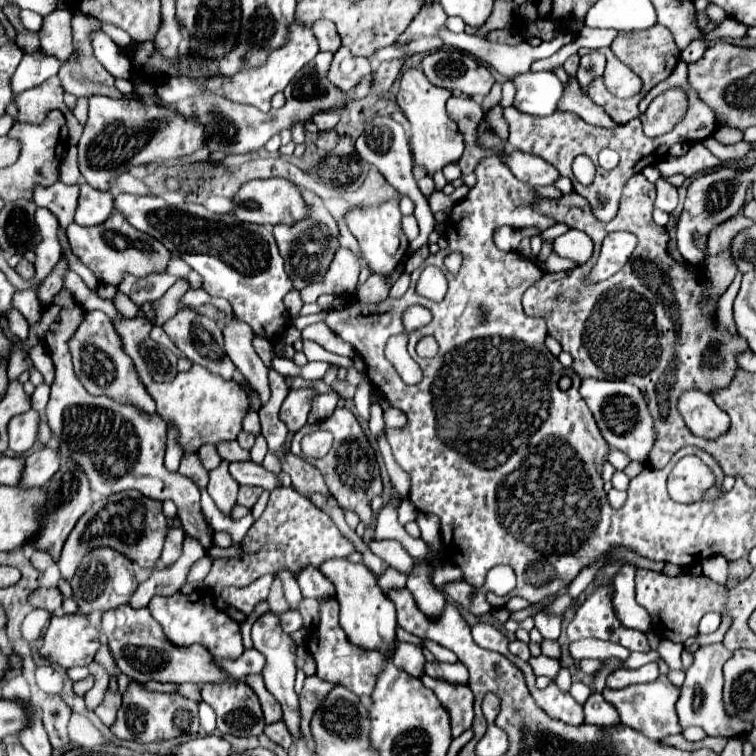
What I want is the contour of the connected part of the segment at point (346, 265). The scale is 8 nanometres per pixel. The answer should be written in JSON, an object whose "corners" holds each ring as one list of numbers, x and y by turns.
{"corners":[[340,248,324,276,322,282,310,284,300,291,302,302,315,303,320,294,332,294,332,290,342,290,344,294,354,294,358,286,358,274,360,274,360,262,356,256,352,256,350,250]]}

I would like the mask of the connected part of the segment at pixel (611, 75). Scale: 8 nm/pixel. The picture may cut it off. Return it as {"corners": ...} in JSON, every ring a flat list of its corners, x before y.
{"corners":[[598,48,596,52,606,56,606,68,608,74,604,74,604,84,606,88,618,96,618,98,632,98,636,92,640,92,642,84,638,82,638,76,634,72,630,72,612,52,610,48]]}

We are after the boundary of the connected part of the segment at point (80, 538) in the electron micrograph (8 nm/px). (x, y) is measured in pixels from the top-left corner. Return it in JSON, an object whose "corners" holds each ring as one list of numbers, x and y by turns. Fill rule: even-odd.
{"corners":[[136,490,112,494,108,498,94,502,90,510,78,520,62,548,58,568,62,572,62,578,70,580,82,564,82,558,90,554,94,548,112,548,142,568,156,568,166,532,168,528,166,518,162,514,162,502,142,498,142,494,138,494]]}

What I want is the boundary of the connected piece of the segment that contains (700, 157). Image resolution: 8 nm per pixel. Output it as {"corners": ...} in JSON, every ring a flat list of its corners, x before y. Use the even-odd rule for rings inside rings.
{"corners":[[696,142,694,146,690,146,690,150,680,156,680,158,674,158,674,156,666,156,660,164,658,164,658,170,662,172,662,176,672,176,672,174,684,174,686,178,694,176,694,174,700,174,704,170,710,170,710,168,716,168,720,166,722,162,706,148,702,146,700,142]]}

